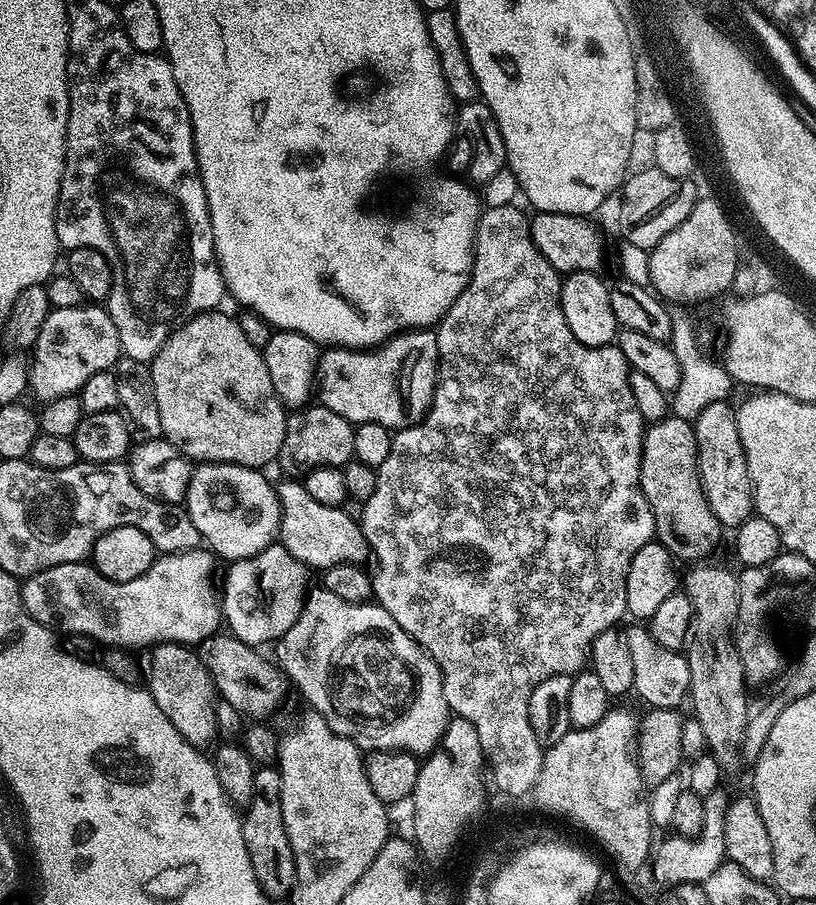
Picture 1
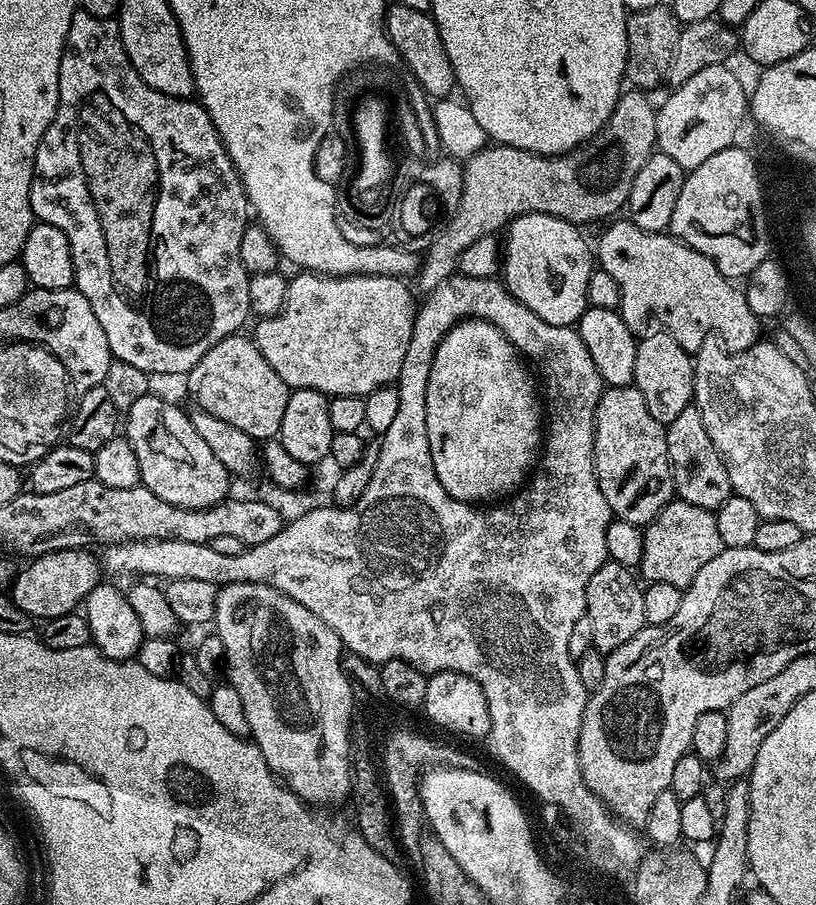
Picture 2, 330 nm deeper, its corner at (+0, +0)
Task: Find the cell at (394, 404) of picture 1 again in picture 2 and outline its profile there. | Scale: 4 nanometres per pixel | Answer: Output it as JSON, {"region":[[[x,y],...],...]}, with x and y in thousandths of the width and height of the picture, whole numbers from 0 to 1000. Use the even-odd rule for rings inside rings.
{"region":[[[371,298],[362,303],[363,306],[353,309],[346,343],[313,355],[314,381],[321,396],[336,404],[336,413],[341,413],[354,430],[390,431],[403,440],[419,435],[449,439],[458,431],[484,425],[512,344],[511,333],[505,333],[501,310],[489,305],[393,305]]]}

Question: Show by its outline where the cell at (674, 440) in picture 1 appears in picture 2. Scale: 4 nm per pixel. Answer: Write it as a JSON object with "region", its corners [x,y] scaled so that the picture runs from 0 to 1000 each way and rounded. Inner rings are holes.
{"region":[[[777,427],[768,429],[741,428],[733,440],[728,457],[728,519],[733,537],[738,537],[738,550],[748,559],[751,571],[773,579],[793,581],[811,562],[826,551],[824,516],[816,497],[816,473],[792,453],[792,440]]]}

